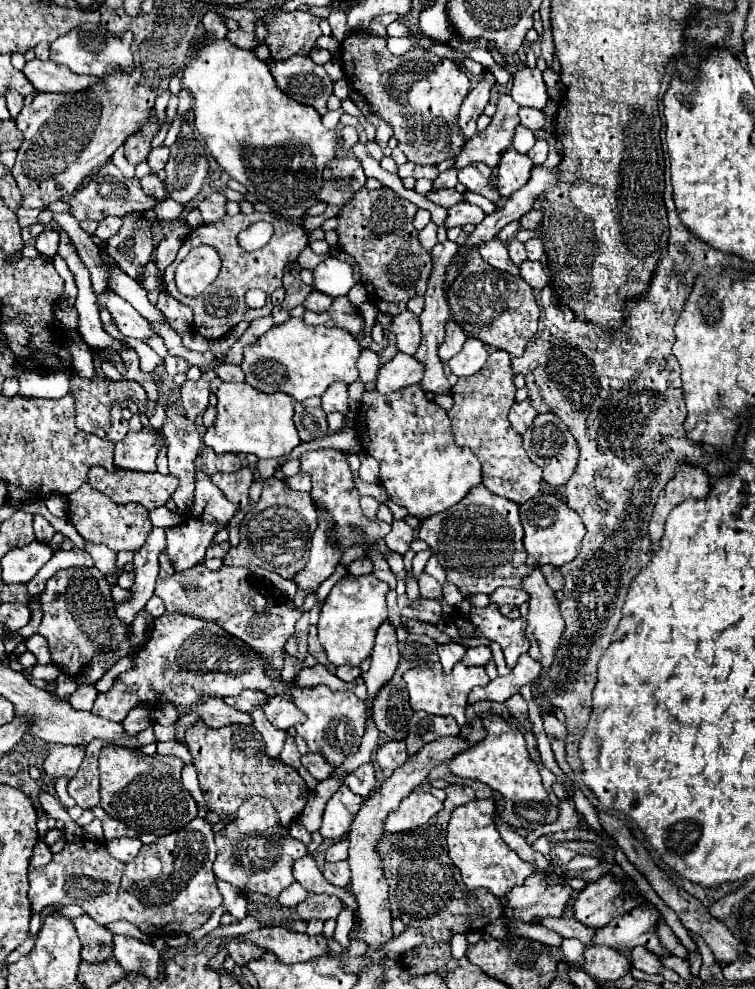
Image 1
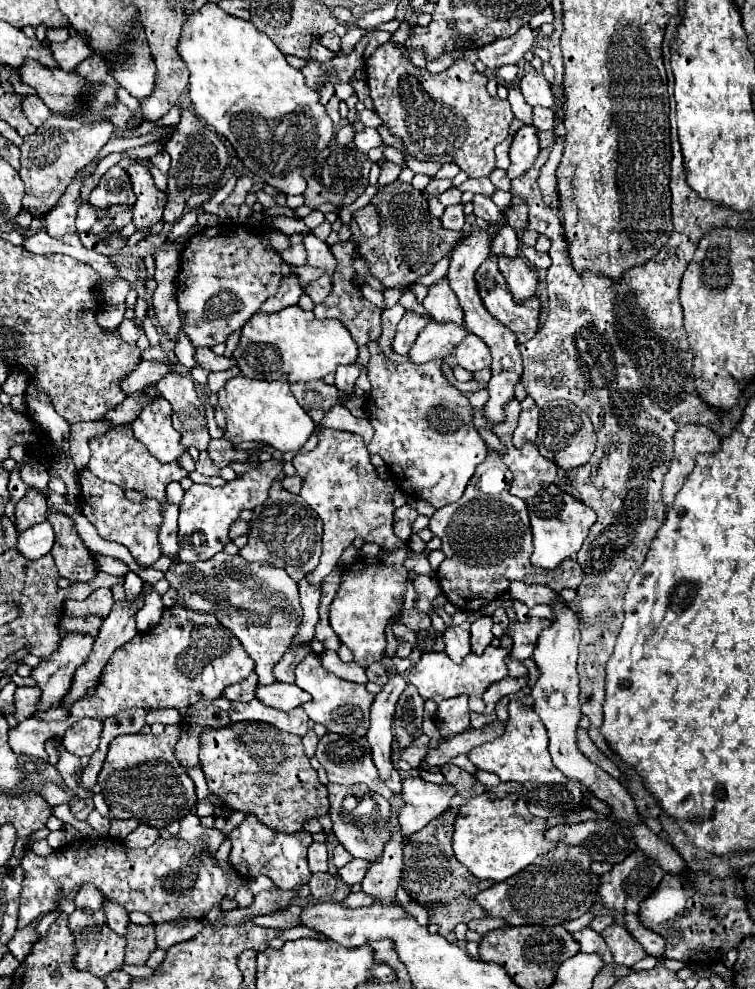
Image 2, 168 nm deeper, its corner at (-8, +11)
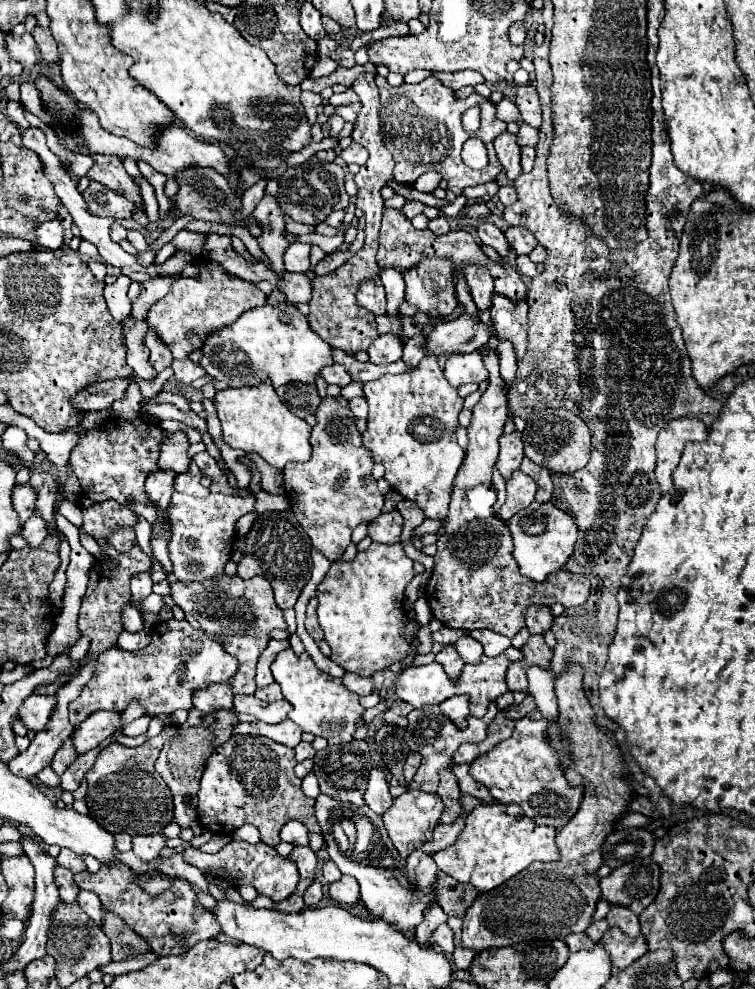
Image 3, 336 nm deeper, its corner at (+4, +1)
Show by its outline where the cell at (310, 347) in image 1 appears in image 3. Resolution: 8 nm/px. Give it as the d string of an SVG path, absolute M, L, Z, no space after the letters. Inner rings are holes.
M258 306L248 314L242 314L232 326L218 330L208 336L202 348L204 356L200 366L216 380L228 386L258 386L270 378L272 386L284 386L290 382L310 384L320 376L324 366L334 364L332 346L320 340L308 326L306 316L302 316L296 306Z

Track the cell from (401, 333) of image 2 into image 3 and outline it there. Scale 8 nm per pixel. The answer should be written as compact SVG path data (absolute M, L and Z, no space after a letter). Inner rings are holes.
M380 334L368 348L372 364L392 364L402 358L404 342L396 334Z

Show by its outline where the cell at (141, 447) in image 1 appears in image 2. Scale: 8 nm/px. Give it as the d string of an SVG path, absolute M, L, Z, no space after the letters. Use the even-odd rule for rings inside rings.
M158 398L146 406L132 422L134 436L148 448L148 452L160 462L176 462L186 448L180 444L180 432L172 426L172 406Z

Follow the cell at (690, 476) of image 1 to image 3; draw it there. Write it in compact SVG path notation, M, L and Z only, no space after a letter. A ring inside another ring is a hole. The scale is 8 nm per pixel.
M678 418L660 430L656 440L656 480L662 494L672 490L672 472L678 466L686 442L702 442L706 438L708 430L698 418Z

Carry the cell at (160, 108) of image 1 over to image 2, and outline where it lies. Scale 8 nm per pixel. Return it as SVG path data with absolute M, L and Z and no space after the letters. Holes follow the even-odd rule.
M95 158L90 164L80 169L72 179L70 185L60 202L46 214L46 232L50 236L64 236L76 232L74 220L76 220L76 210L78 210L78 197L80 189L85 179L92 174L100 160Z

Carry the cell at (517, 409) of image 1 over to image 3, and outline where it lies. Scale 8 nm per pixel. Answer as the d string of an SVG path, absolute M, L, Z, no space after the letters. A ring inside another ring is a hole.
M514 430L512 434L504 434L500 438L500 456L496 462L496 468L500 470L500 474L508 480L510 474L514 470L520 468L520 462L524 458L524 442L522 442L522 434L518 430Z

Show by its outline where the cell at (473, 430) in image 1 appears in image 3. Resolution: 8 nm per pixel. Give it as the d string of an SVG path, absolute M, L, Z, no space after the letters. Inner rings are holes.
M516 470L510 476L510 480L506 482L506 488L508 488L508 496L506 496L504 506L500 508L502 520L510 520L518 510L530 506L530 502L534 500L534 494L536 494L536 482L530 476L526 476L524 472Z

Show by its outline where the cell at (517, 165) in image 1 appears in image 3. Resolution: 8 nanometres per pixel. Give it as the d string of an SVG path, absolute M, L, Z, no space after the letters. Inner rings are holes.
M504 132L496 138L494 146L496 146L496 154L498 154L500 164L504 166L506 178L510 182L514 182L518 178L518 174L522 172L522 168L520 168L520 146L516 144L516 136L510 132Z

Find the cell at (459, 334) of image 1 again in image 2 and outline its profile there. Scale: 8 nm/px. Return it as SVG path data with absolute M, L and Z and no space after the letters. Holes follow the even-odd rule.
M440 278L436 284L428 286L428 296L424 298L422 306L432 314L432 320L436 322L456 322L464 324L464 312L458 304L456 294L452 292L448 278Z

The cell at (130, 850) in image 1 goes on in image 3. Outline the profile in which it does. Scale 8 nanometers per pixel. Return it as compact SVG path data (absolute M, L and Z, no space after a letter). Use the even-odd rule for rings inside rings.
M154 834L154 836L134 836L132 838L132 850L144 862L150 862L150 860L158 858L158 854L160 854L160 850L164 846L166 846L166 838L162 834Z

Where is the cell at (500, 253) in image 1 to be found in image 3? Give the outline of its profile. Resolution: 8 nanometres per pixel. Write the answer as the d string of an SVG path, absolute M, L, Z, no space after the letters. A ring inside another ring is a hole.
M492 294L492 320L496 328L496 336L500 340L510 340L516 348L518 358L522 358L526 350L526 314L528 314L528 304L526 300L522 302L512 302L510 298L504 298L502 294Z

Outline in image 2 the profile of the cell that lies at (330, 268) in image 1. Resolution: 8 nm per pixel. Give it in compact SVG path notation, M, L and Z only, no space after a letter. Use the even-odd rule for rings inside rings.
M308 234L308 236L304 236L302 244L306 248L306 262L308 262L308 266L324 268L328 274L334 274L334 270L336 270L336 258L332 256L332 252L326 246L326 242L322 242L316 236Z

